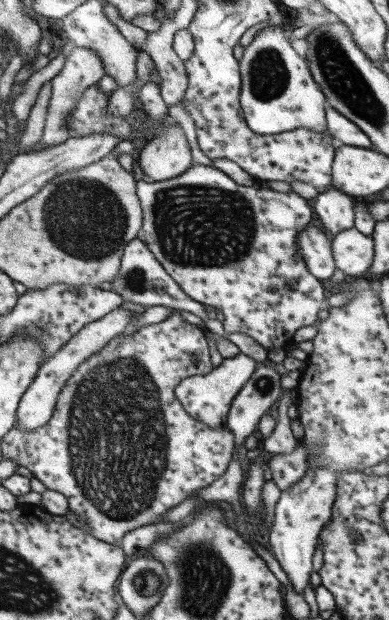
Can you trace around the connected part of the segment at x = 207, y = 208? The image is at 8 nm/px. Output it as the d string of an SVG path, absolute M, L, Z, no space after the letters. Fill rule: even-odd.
M193 165L183 175L179 177L167 179L165 181L138 181L138 195L140 196L141 205L144 211L144 226L138 235L138 238L153 251L153 255L157 257L157 261L169 271L171 277L181 285L181 290L195 301L204 304L208 308L216 308L224 314L224 330L229 334L245 334L257 341L266 351L273 348L281 348L286 350L291 343L295 333L301 327L309 327L315 324L315 317L321 309L321 303L325 299L323 285L315 279L315 276L309 271L309 266L305 256L300 253L297 246L297 237L299 233L303 233L311 221L311 207L309 201L303 199L299 193L290 191L289 193L281 193L271 188L261 188L257 184L253 186L238 185L221 169L209 165Z

